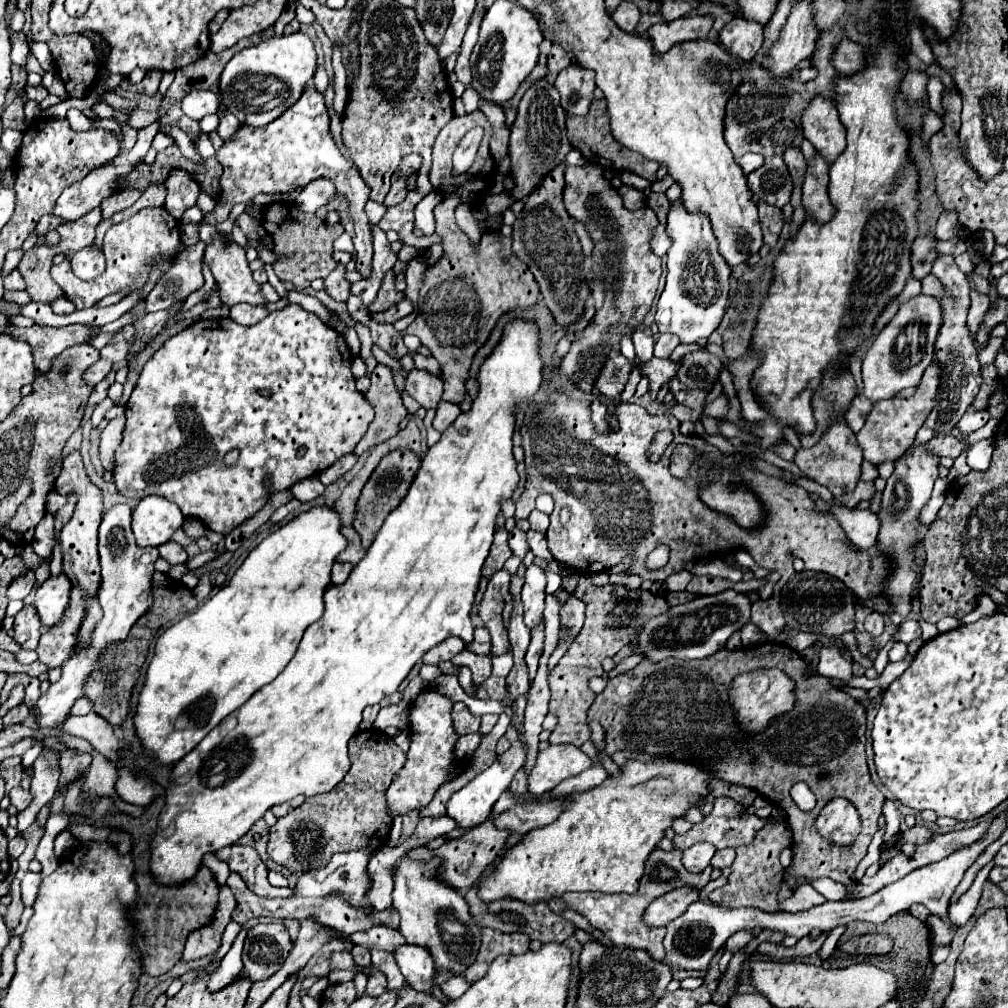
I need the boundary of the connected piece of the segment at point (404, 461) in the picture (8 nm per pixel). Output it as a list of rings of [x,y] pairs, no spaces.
[[[396,450],[396,452],[390,452],[380,464],[378,468],[374,470],[374,474],[370,476],[368,484],[364,486],[362,490],[362,496],[358,500],[358,514],[356,514],[356,520],[354,520],[354,528],[356,532],[360,534],[362,538],[362,546],[364,548],[370,548],[376,532],[380,530],[382,522],[386,520],[386,516],[402,502],[402,498],[406,496],[412,480],[414,480],[414,474],[420,466],[420,458],[410,452],[410,450]]]

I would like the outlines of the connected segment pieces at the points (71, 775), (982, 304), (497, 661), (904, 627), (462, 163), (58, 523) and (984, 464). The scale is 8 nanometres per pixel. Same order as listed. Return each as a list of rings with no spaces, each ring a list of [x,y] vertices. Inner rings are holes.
[[[74,748],[60,750],[60,790],[90,768],[92,756]]]
[[[972,288],[972,292],[970,292],[970,312],[968,312],[968,330],[974,336],[974,340],[978,336],[978,328],[982,324],[984,316],[986,316],[986,312],[988,312],[988,304],[990,304],[988,294],[978,294],[978,290]]]
[[[508,652],[504,656],[494,656],[492,662],[494,662],[492,664],[492,674],[494,676],[506,676],[510,672],[510,668],[512,668],[512,654]]]
[[[904,620],[896,630],[896,640],[908,644],[908,642],[920,638],[920,634],[922,634],[922,630],[920,630],[918,620]]]
[[[480,126],[478,128],[472,128],[464,136],[464,140],[460,142],[460,146],[456,148],[456,152],[454,152],[454,174],[456,176],[468,172],[468,168],[472,166],[474,156],[478,152],[478,146],[482,142],[482,136],[484,136],[484,130]]]
[[[68,496],[68,504],[64,508],[60,508],[56,514],[54,514],[54,526],[56,526],[56,532],[60,532],[60,528],[70,520],[72,512],[74,512],[74,504],[76,504],[76,498],[74,496]]]
[[[980,440],[978,444],[974,444],[968,452],[968,466],[972,470],[986,470],[990,466],[990,456],[992,456],[994,444],[992,440]]]

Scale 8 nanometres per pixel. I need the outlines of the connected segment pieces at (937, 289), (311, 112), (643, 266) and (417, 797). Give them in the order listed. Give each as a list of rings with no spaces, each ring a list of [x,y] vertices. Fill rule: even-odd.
[[[929,274],[921,280],[922,294],[929,296],[944,296],[946,295],[943,285],[933,275]]]
[[[308,86],[302,98],[280,118],[276,118],[276,122],[270,122],[262,128],[240,126],[234,138],[216,152],[216,160],[224,168],[220,178],[222,202],[218,204],[224,204],[226,210],[232,210],[236,204],[248,202],[258,194],[290,194],[316,178],[332,180],[336,184],[338,194],[346,194],[352,206],[352,216],[340,214],[340,218],[344,230],[354,240],[354,258],[358,264],[356,268],[362,272],[364,278],[370,276],[372,236],[368,218],[364,214],[364,204],[368,200],[370,190],[360,178],[356,166],[346,162],[338,152],[330,134],[330,118],[324,106],[324,96],[316,92],[314,86]]]
[[[566,166],[566,188],[564,188],[564,206],[568,214],[582,222],[594,242],[594,276],[590,284],[590,294],[594,298],[596,316],[592,322],[576,332],[576,340],[570,346],[570,352],[562,358],[560,376],[572,380],[576,388],[592,396],[596,378],[608,360],[610,350],[620,350],[620,338],[624,334],[632,336],[634,330],[644,322],[650,312],[652,300],[656,296],[658,280],[662,274],[660,256],[650,248],[654,230],[658,226],[656,212],[652,208],[626,210],[622,196],[612,188],[610,180],[604,178],[600,166]]]
[[[424,688],[420,696],[410,704],[410,750],[406,754],[404,768],[394,776],[390,788],[386,790],[386,800],[390,806],[390,812],[404,814],[414,808],[424,808],[434,792],[452,778],[450,770],[456,764],[454,758],[454,744],[458,740],[458,734],[454,732],[450,710],[452,700],[438,694],[434,688]]]

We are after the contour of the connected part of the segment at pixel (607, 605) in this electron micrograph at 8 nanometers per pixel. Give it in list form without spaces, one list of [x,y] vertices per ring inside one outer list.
[[[588,576],[580,578],[574,596],[586,602],[586,620],[564,658],[548,674],[548,684],[552,692],[550,712],[558,718],[558,724],[550,736],[550,744],[574,744],[580,748],[586,740],[590,740],[586,710],[596,698],[596,694],[588,688],[588,680],[594,676],[602,676],[602,660],[614,656],[622,646],[632,642],[632,634],[636,634],[636,630],[640,630],[644,622],[664,614],[670,608],[670,604],[664,596],[652,594],[650,590],[642,588],[628,590],[620,584],[594,586]]]

